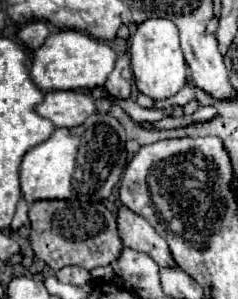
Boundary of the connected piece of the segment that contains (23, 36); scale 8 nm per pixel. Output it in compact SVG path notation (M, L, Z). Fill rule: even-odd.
M28 22L20 32L18 32L18 38L22 44L26 44L30 50L36 50L42 46L42 42L46 40L48 36L48 26L44 22Z

